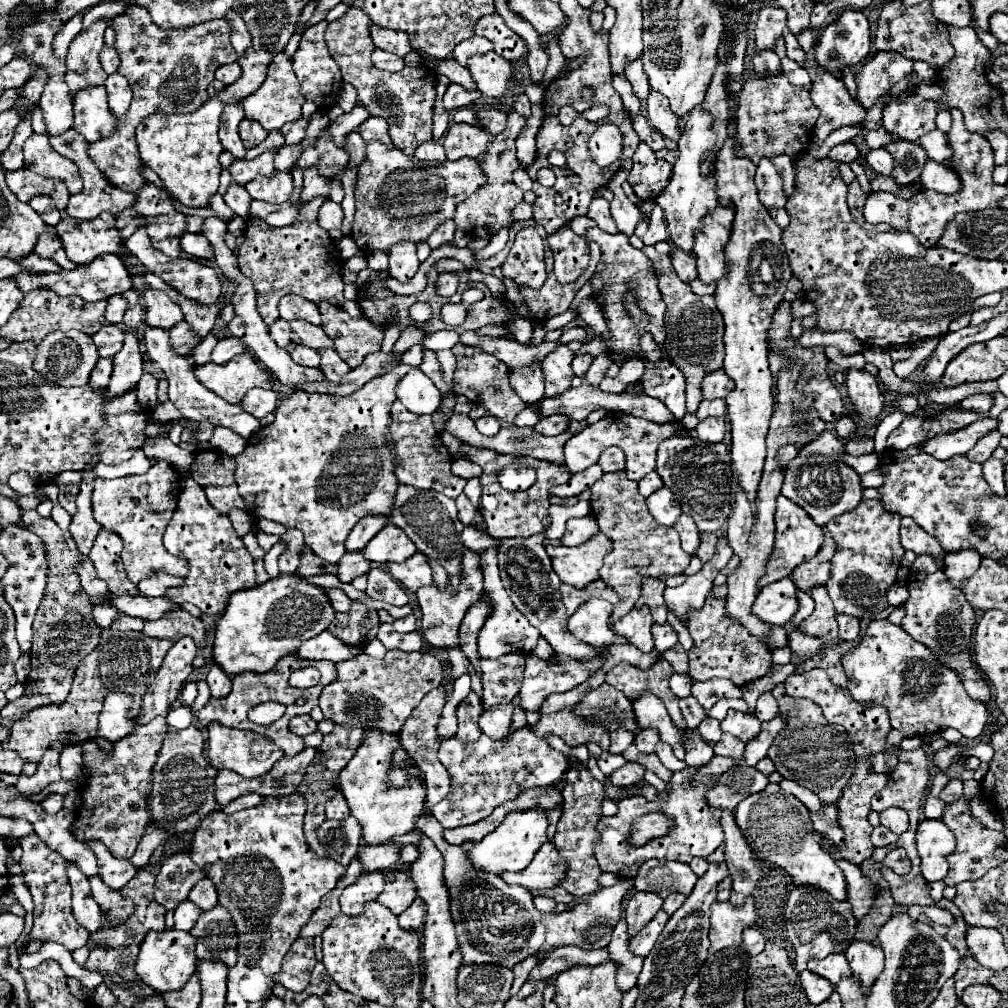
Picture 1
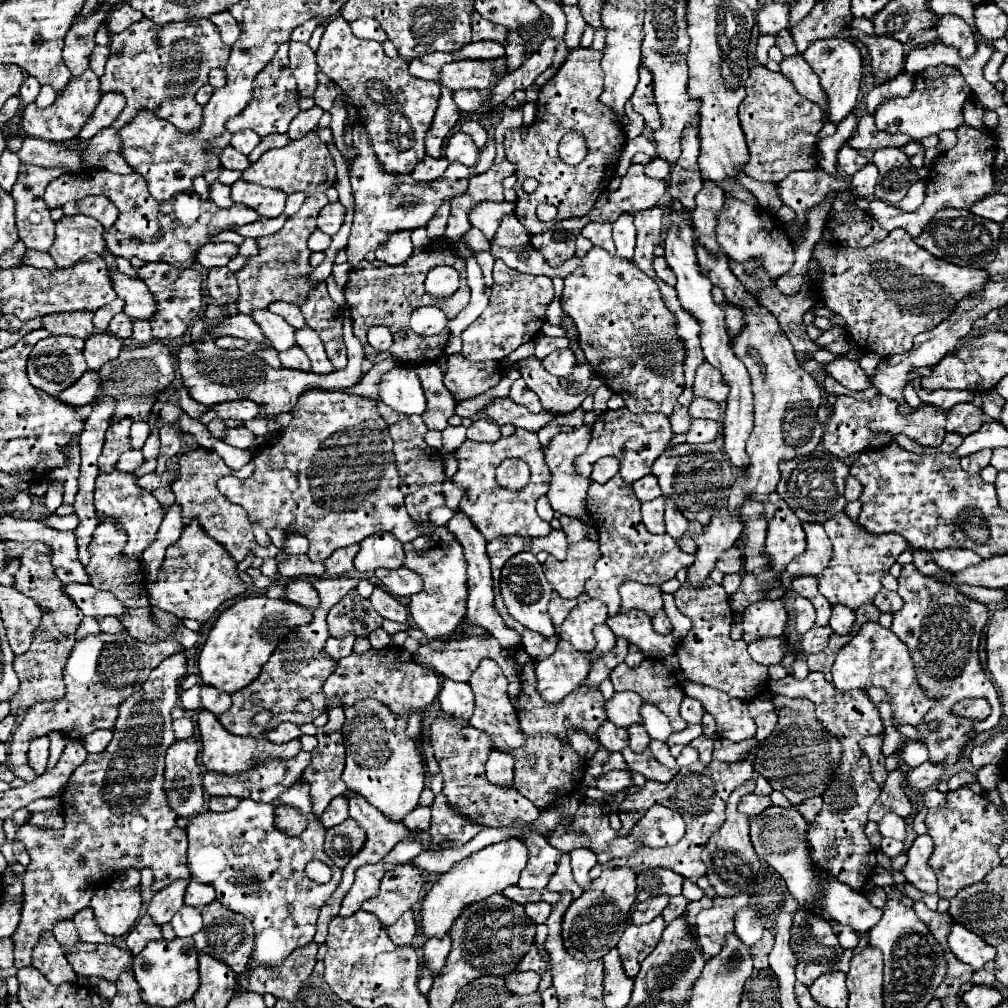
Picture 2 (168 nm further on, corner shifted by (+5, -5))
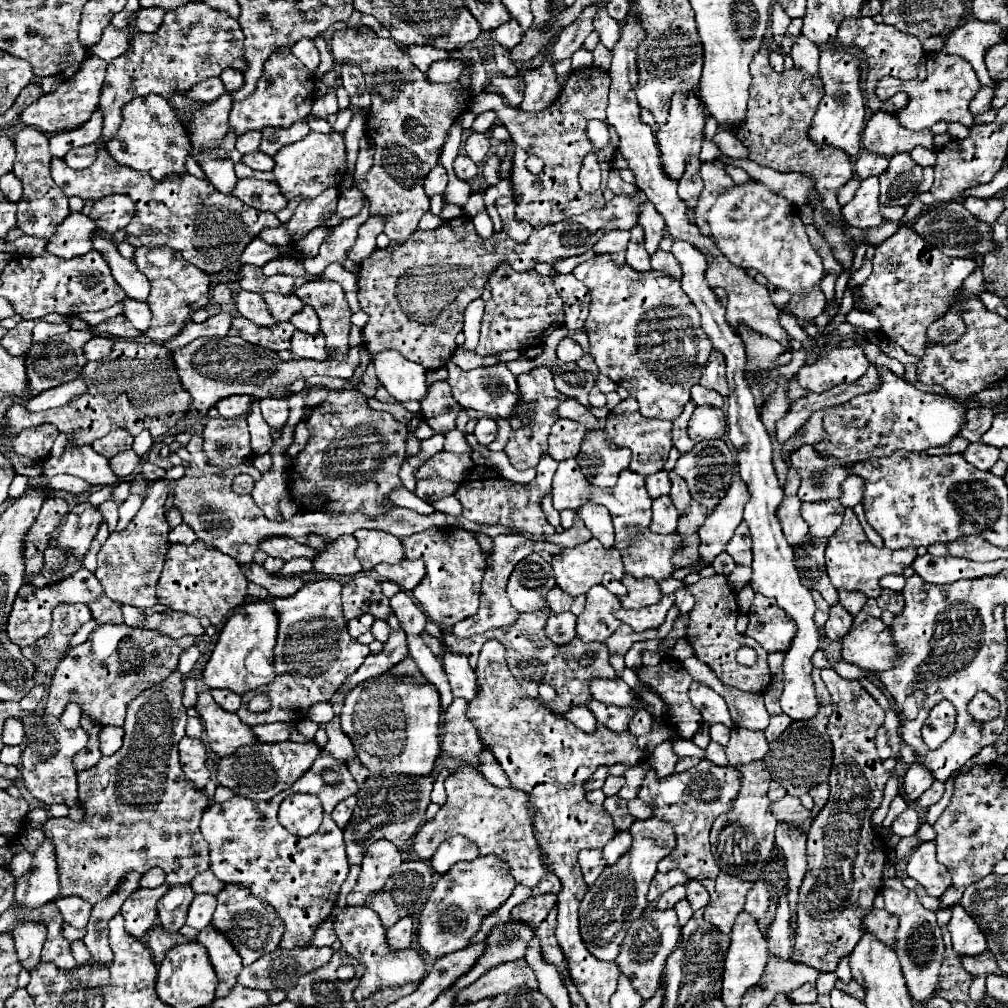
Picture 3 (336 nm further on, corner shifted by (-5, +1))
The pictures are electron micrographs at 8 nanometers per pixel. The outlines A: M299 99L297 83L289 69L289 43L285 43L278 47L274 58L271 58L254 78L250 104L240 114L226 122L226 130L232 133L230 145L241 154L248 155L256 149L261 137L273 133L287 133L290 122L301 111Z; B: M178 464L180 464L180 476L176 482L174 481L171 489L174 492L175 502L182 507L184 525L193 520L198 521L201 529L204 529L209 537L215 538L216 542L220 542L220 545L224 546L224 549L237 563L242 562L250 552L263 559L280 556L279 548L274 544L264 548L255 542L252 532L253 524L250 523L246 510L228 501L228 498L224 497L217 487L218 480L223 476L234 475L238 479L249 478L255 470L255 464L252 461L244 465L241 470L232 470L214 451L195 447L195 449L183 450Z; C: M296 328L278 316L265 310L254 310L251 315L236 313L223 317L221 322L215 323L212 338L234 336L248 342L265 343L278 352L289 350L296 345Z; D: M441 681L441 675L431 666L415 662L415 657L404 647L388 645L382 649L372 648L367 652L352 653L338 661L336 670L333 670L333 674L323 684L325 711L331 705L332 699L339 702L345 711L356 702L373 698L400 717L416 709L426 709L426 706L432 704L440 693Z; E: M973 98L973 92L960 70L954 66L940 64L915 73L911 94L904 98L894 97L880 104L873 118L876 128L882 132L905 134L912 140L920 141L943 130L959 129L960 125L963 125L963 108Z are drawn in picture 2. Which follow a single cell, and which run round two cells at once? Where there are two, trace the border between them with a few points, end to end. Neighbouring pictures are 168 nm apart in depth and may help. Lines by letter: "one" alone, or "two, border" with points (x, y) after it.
A: two, border (232, 134), (248, 128), (260, 137)
B: one
C: two, border (251, 315), (268, 339), (270, 345)
D: one
E: one

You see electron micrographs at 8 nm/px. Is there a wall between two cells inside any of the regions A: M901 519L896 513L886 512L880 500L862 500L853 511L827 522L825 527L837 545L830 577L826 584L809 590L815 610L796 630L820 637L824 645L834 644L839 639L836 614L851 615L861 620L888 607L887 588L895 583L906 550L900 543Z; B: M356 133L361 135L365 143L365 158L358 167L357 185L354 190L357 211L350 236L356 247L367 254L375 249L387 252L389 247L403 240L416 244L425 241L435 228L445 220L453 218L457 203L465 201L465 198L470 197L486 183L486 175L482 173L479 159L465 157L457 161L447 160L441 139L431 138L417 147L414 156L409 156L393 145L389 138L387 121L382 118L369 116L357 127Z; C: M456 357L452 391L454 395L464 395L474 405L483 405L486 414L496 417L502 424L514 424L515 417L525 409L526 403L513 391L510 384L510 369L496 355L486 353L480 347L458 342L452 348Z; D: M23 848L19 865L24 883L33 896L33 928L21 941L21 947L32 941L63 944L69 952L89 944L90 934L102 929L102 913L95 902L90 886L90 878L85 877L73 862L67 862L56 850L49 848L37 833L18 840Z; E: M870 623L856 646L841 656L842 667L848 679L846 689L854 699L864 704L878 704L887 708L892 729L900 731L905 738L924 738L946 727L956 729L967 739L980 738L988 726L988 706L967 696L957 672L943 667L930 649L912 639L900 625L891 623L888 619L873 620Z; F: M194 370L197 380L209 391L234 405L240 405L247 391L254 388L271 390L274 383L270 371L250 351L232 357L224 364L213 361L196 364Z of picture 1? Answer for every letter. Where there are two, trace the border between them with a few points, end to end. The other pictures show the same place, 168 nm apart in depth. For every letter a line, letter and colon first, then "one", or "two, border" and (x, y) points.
A: two, border (826, 584), (827, 596), (832, 602), (836, 613)
B: two, border (413, 156), (428, 163), (440, 163), (448, 160)
C: one
D: two, border (68, 862), (65, 867), (65, 873), (71, 887), (72, 914), (76, 921), (90, 933)
E: one
F: one

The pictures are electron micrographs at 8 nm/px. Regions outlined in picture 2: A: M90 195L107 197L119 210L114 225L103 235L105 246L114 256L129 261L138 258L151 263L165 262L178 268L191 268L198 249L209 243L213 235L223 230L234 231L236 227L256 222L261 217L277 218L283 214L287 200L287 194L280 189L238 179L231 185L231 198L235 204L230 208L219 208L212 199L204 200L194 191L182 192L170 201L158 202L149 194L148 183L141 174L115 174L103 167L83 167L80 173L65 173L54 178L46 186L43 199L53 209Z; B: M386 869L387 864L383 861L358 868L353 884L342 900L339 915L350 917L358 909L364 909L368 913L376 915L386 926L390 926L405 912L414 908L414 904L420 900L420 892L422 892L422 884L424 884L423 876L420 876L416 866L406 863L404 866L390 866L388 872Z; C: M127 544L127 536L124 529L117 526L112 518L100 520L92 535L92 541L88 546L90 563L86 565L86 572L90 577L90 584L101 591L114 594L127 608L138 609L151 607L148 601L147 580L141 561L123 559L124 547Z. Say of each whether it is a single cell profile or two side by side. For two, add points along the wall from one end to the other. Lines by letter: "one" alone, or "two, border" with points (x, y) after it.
A: two, border (235, 203), (239, 202), (252, 208), (260, 217)
B: two, border (385, 871), (381, 877), (377, 893), (366, 899), (361, 904), (361, 908)
C: one

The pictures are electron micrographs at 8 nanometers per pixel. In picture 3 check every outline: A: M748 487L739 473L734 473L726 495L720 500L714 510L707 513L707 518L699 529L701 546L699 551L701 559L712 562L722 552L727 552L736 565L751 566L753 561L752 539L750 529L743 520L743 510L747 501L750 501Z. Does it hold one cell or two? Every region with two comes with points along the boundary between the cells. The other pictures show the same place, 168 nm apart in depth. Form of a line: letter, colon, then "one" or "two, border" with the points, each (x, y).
A: two, border (742, 519), (725, 546), (725, 551)

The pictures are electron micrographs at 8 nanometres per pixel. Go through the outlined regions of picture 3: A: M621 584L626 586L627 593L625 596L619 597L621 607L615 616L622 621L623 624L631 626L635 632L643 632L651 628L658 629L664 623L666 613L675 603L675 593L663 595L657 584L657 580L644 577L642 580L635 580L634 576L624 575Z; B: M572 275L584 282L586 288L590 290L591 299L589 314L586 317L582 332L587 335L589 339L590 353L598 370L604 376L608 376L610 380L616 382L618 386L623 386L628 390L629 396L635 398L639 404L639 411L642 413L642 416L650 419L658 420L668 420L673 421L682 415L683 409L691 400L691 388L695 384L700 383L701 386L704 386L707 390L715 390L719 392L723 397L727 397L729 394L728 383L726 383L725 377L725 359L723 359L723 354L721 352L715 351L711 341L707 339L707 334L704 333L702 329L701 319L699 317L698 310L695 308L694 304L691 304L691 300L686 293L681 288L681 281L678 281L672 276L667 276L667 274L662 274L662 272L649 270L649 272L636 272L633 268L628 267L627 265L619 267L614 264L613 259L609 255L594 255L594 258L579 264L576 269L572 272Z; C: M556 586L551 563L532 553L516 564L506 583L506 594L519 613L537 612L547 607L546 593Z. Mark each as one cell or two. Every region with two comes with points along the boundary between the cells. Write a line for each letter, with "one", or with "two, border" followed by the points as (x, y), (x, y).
A: two, border (662, 594), (657, 601), (649, 605), (631, 609), (621, 607)
B: two, border (713, 349), (700, 367), (699, 382)
C: one

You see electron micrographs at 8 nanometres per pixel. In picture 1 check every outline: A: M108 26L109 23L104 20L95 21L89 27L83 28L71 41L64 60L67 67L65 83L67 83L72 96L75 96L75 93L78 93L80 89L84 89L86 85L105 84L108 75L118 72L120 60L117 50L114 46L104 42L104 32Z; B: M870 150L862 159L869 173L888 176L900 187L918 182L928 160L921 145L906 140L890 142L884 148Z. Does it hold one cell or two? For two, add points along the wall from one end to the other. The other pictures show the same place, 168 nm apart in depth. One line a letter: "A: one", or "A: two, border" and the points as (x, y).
A: two, border (106, 44), (98, 54), (98, 61), (108, 74)
B: two, border (884, 147), (893, 159), (892, 169), (888, 176)

